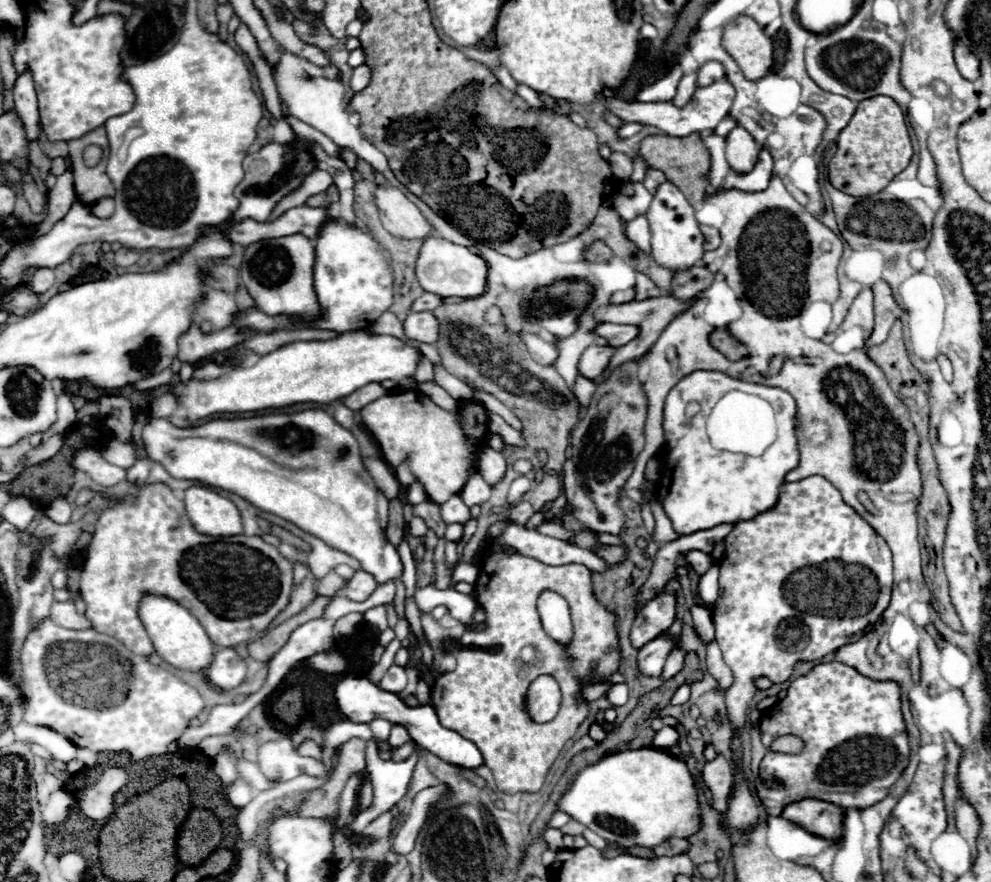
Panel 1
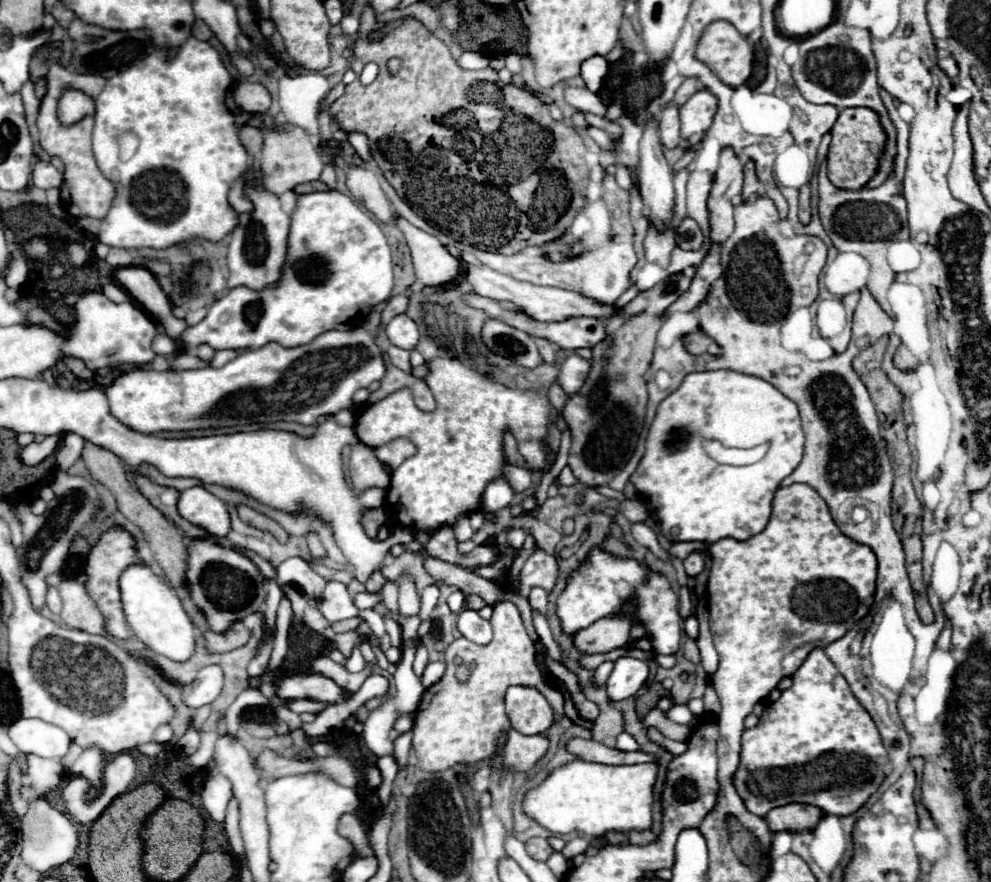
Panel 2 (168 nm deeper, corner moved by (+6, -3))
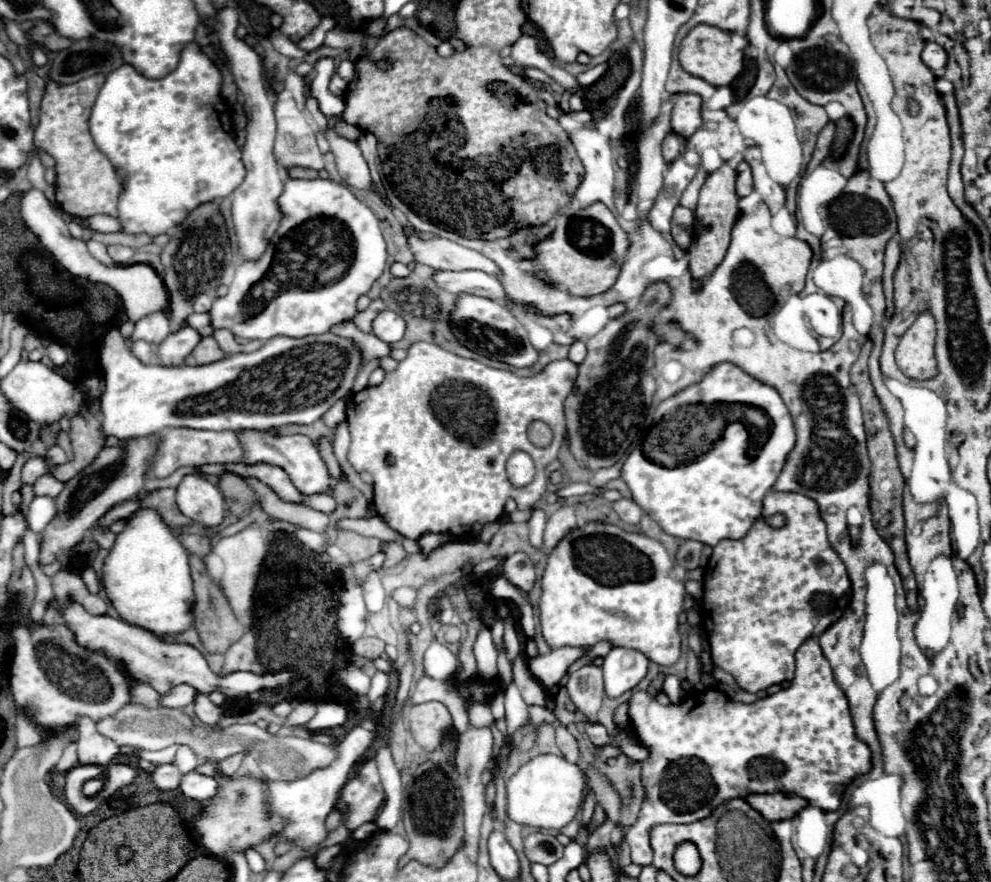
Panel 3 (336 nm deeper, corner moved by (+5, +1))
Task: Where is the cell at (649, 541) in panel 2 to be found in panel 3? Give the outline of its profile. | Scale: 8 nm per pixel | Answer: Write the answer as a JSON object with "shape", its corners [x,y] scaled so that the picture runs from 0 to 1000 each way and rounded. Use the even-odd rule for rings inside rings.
{"shape":[[[625,565],[619,569],[619,578],[623,580],[623,585],[633,592],[633,594],[645,594],[645,587],[649,583],[649,578],[639,569],[639,567],[633,567],[633,565]]]}

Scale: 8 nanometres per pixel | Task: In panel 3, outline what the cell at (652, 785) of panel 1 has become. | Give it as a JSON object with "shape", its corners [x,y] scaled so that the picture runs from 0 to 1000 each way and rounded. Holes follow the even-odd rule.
{"shape":[[[544,855],[528,866],[514,884],[512,884],[512,925],[530,937],[538,939],[568,939],[574,934],[582,916],[586,914],[586,900],[592,896],[592,887],[586,873],[572,864],[568,857],[560,855]]]}

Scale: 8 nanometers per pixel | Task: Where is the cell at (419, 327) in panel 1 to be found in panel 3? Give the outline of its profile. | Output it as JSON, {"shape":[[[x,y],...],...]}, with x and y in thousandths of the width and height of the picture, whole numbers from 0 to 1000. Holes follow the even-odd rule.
{"shape":[[[386,351],[376,363],[376,379],[393,390],[401,388],[409,379],[409,363],[403,356],[399,356],[397,351]]]}

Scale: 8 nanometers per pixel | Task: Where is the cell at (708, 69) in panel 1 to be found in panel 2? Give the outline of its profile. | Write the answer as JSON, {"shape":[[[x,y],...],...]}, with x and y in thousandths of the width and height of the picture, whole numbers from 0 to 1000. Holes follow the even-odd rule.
{"shape":[[[692,88],[692,91],[688,93],[688,98],[684,100],[684,104],[682,104],[682,109],[680,109],[680,116],[682,116],[684,120],[688,120],[700,104],[704,104],[704,100],[706,100],[706,91],[704,91],[704,88]]]}

